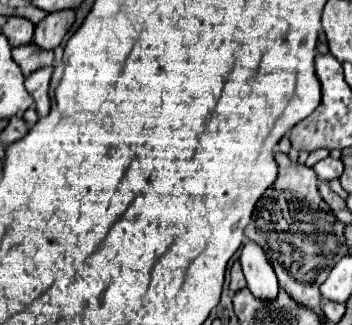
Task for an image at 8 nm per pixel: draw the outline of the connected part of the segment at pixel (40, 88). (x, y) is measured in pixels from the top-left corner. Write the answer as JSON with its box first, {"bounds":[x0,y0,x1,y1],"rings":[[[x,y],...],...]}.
{"bounds":[25,68,53,116],"rings":[[[41,68],[37,72],[33,72],[27,80],[25,80],[25,88],[27,92],[35,98],[35,108],[39,116],[45,116],[51,108],[51,100],[49,100],[49,80],[51,80],[53,68]]]}

